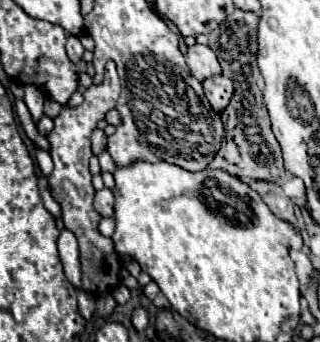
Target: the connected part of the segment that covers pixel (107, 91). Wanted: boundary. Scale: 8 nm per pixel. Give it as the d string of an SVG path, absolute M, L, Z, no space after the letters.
M114 61L106 63L104 81L100 85L90 85L84 89L84 103L78 107L64 107L60 115L54 119L54 129L48 135L48 141L52 145L52 159L54 159L54 171L48 179L52 197L62 207L62 221L68 231L72 231L80 245L80 265L82 265L82 289L98 295L104 291L112 291L120 283L120 261L114 253L114 245L108 237L102 237L96 229L100 215L94 209L94 187L92 187L92 175L88 171L88 161L92 157L90 151L90 135L96 129L98 121L106 117L106 111L116 107L116 101L120 97L120 79L116 73Z

